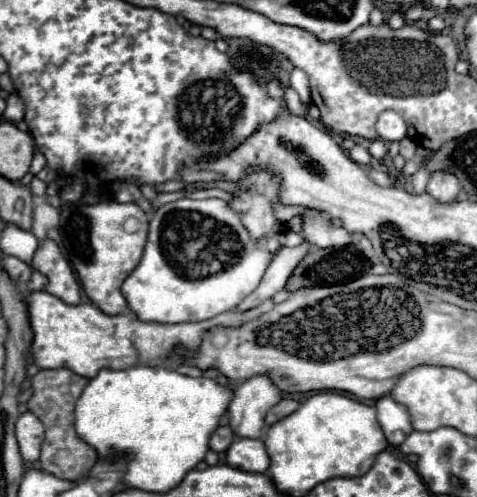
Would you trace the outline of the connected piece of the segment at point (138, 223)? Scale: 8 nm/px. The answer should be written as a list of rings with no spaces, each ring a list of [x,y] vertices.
[[[103,200],[89,206],[81,202],[63,204],[59,216],[65,256],[75,266],[85,294],[105,314],[121,314],[127,308],[127,302],[121,296],[121,284],[141,260],[147,242],[149,216],[135,202],[121,204],[117,200]]]

